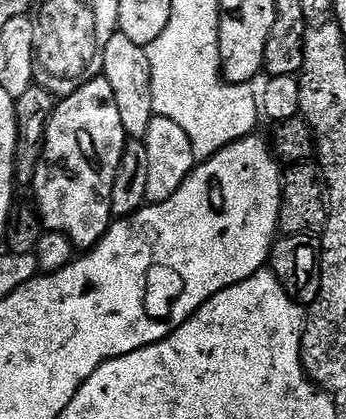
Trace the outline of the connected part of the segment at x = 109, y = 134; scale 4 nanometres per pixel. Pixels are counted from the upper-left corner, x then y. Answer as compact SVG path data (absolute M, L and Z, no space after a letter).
M93 76L82 81L72 94L64 95L56 103L45 133L41 160L32 171L33 194L37 197L35 209L46 231L59 228L60 234L66 234L72 239L74 247L85 252L96 246L111 225L111 188L119 172L126 141L123 120L119 120L119 107L115 105L115 92L111 92L111 84L107 84L103 76Z

